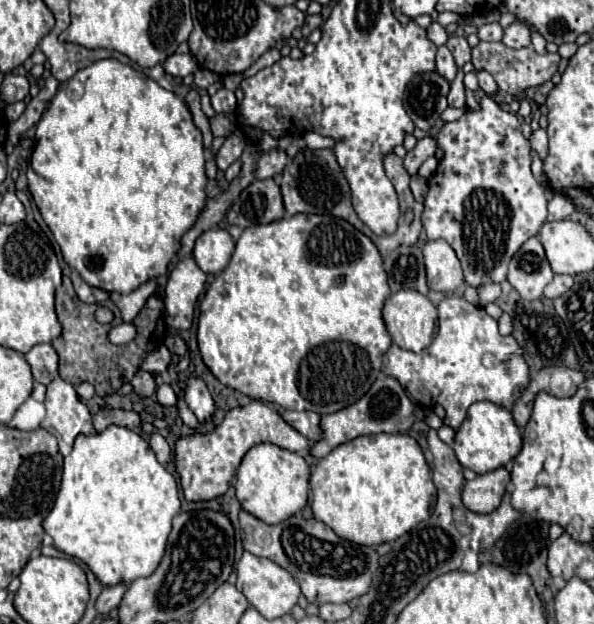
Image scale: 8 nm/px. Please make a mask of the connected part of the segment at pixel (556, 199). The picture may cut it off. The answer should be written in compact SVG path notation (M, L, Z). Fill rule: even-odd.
M555 193L553 199L549 199L549 221L555 221L555 219L565 219L569 217L571 213L575 211L575 205L561 193Z

